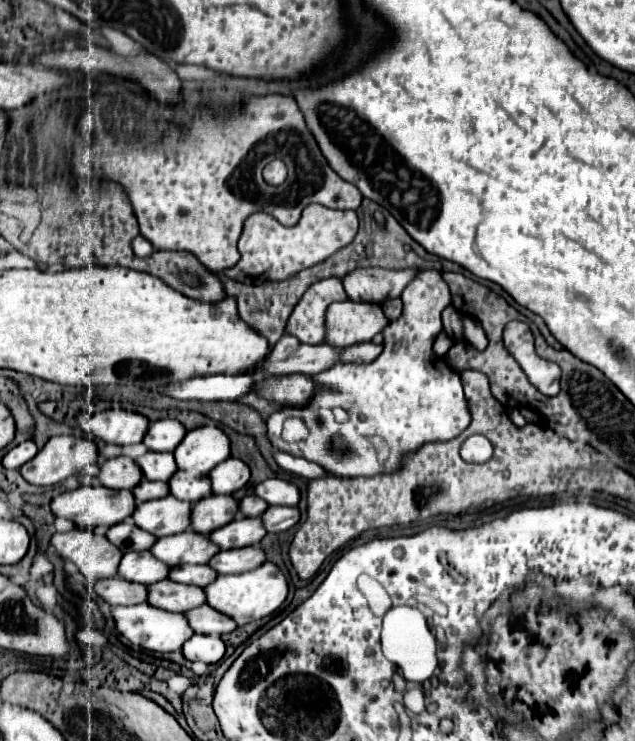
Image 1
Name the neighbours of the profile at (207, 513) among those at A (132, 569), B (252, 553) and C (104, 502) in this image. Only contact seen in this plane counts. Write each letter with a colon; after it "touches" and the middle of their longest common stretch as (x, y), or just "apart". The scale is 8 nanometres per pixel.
A: apart
B: apart
C: apart

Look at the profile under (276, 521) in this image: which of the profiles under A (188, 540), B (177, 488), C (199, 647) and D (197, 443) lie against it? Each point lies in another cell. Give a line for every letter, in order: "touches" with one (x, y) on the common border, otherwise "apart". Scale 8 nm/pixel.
A: apart
B: apart
C: apart
D: apart

